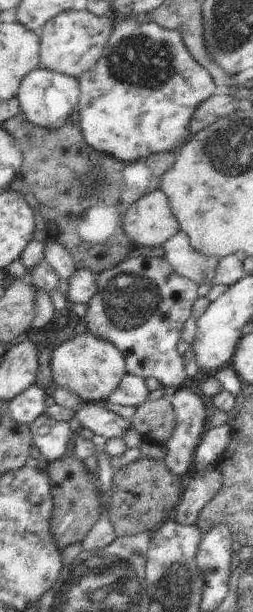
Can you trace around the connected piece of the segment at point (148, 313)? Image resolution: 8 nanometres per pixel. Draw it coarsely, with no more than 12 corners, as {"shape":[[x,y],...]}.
{"shape":[[164,257],[97,274],[88,332],[133,376],[183,387],[199,284]]}

